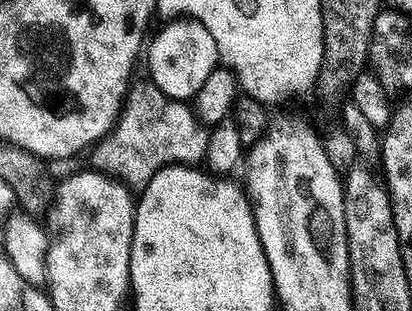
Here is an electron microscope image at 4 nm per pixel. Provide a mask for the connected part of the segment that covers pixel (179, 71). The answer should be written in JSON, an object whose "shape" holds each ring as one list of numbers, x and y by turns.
{"shape":[[179,16,165,23,167,24,147,42,144,51,149,73,147,76,151,83,165,93,166,97,186,101,197,94,206,79,217,68,218,53,210,33,197,20,188,16]]}

